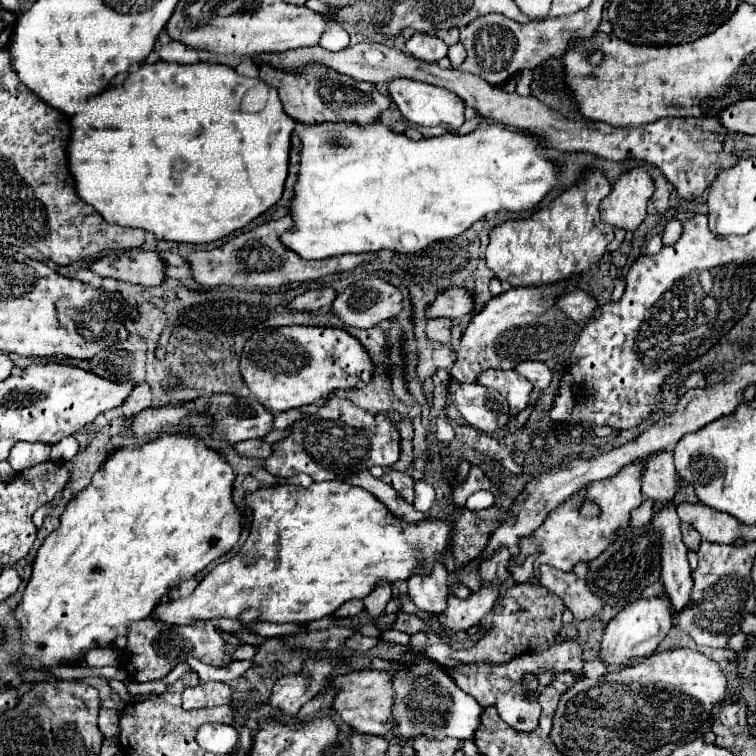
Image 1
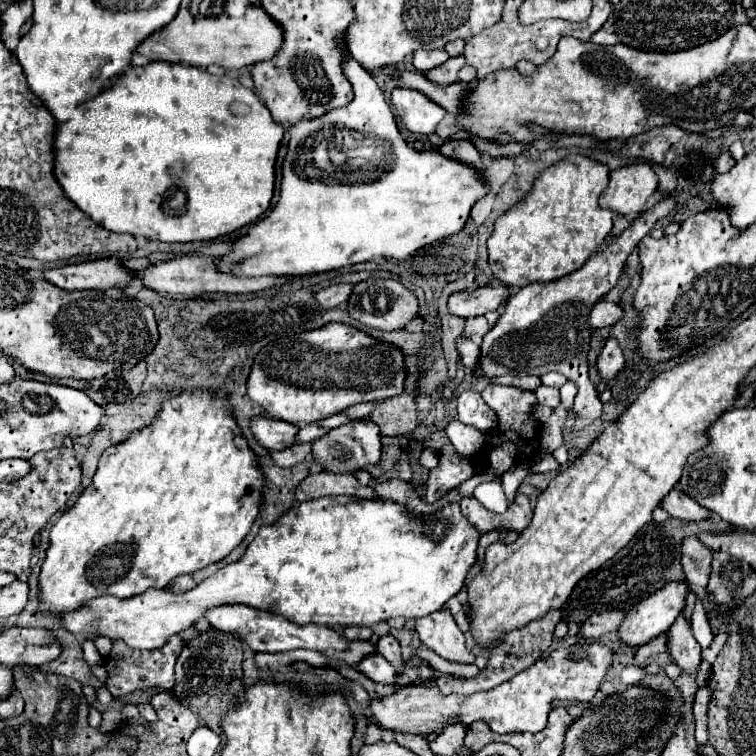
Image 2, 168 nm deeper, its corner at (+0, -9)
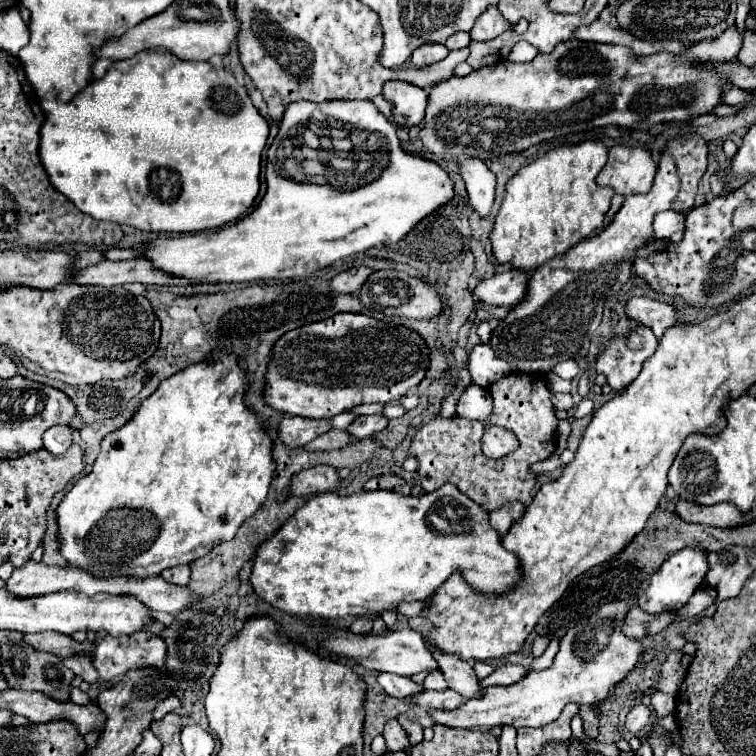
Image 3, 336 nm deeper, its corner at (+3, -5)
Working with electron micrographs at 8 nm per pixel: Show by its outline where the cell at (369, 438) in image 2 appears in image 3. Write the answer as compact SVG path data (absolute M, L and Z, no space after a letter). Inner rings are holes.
M362 415L362 417L356 417L356 419L348 425L346 431L350 433L352 439L362 441L362 439L374 435L376 431L382 431L386 425L388 425L388 419L382 417L382 415L368 415L368 417Z

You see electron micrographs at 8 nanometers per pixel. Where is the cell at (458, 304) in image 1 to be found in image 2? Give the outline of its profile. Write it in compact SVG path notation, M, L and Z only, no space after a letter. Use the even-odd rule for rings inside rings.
M485 285L471 291L459 291L449 297L449 309L457 317L477 317L489 311L495 311L501 303L505 303L511 295L511 289L505 285Z

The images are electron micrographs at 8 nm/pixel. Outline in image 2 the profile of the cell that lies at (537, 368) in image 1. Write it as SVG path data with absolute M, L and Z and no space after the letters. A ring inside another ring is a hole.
M541 385L539 389L535 389L535 395L537 395L537 401L539 401L541 405L549 405L551 409L555 409L555 407L559 405L559 401L561 401L559 389L545 387L545 385Z

